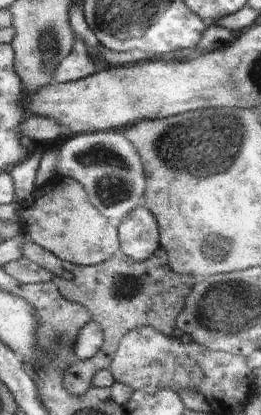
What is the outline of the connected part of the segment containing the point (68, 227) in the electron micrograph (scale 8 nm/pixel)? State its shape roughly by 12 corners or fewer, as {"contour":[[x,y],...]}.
{"contour":[[59,177],[21,203],[32,242],[75,265],[120,253],[119,230]]}

